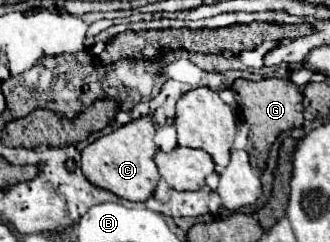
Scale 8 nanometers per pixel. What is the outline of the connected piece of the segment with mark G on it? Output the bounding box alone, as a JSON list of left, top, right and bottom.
[231,79,303,169]

